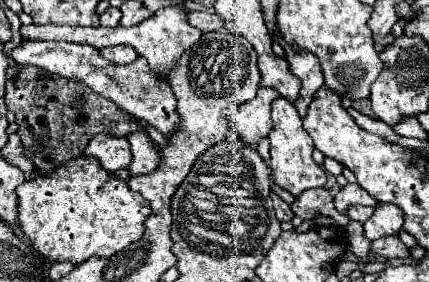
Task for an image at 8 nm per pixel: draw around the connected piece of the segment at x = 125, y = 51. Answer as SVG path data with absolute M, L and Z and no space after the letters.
M128 45L104 47L104 49L100 49L100 55L102 55L104 59L116 63L116 65L128 65L128 63L136 61L136 57L138 57L138 53L136 53L132 47L128 47Z

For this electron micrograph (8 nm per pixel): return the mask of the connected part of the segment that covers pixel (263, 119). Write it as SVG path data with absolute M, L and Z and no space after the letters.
M260 87L258 95L252 101L246 101L238 107L234 123L236 123L236 131L240 133L240 137L246 145L256 147L272 131L270 103L276 97L278 97L276 89Z

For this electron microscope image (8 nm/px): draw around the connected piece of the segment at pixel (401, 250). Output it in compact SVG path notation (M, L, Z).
M392 235L392 237L380 237L376 241L372 241L372 253L378 253L378 255L384 255L384 257L400 257L400 259L408 259L410 257L410 247L406 247L398 235Z

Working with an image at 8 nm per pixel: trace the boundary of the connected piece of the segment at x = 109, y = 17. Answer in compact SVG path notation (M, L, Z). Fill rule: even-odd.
M108 7L102 15L100 15L100 25L102 27L118 27L120 25L120 9L118 7Z

